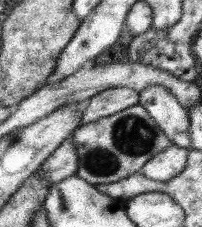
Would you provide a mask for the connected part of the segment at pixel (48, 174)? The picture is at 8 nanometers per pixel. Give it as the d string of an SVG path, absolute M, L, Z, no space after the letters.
M73 134L67 138L52 154L42 163L37 170L52 183L61 182L65 178L74 176L78 170L78 157L73 145Z

